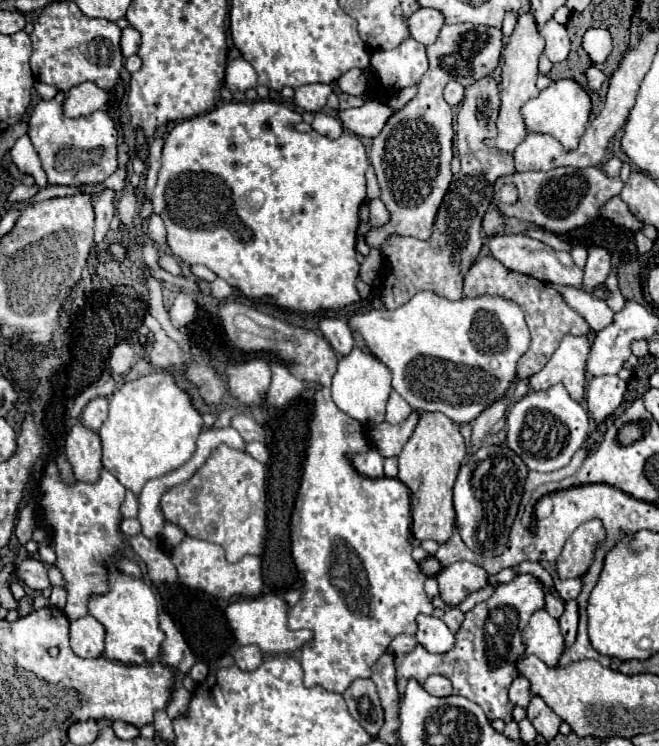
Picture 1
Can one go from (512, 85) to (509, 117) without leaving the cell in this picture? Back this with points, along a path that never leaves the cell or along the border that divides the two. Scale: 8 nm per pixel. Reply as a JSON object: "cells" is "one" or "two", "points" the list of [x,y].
{"cells":"one","points":[[508,101]]}

